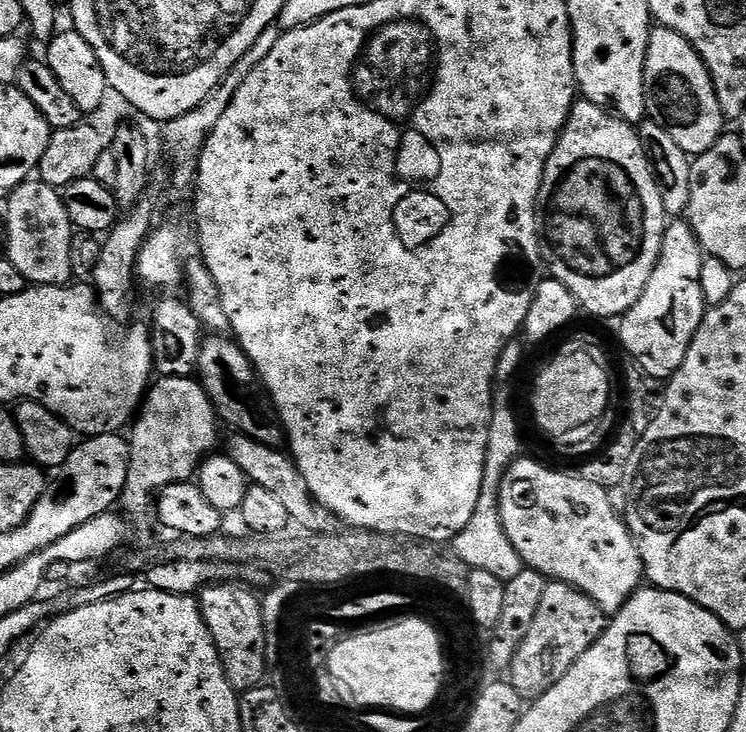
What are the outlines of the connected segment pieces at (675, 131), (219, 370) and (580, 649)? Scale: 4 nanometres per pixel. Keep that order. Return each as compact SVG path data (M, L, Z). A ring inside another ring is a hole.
M653 27L646 50L644 97L647 119L664 128L689 157L695 158L710 150L725 135L726 121L718 106L712 75L692 43L674 30Z
M208 334L203 337L200 346L200 357L196 363L196 372L200 385L206 390L206 394L210 398L210 402L216 408L217 417L225 425L228 424L239 435L249 436L254 438L254 442L262 442L263 444L271 444L273 446L280 446L285 443L286 437L284 435L284 427L280 421L280 415L276 413L276 407L272 404L272 399L268 397L268 392L263 386L257 386L258 377L256 375L256 368L250 362L250 358L236 343L231 335L217 336ZM256 387L252 392L252 404L248 401L248 388Z
M549 582L546 594L542 594L542 603L538 605L538 614L530 626L530 634L522 642L518 654L510 665L510 682L514 690L525 700L537 700L550 686L557 684L562 677L594 646L606 627L606 614L584 592L568 584Z

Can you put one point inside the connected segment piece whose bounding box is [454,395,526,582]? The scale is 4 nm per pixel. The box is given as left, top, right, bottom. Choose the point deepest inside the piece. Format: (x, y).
(483, 545)

